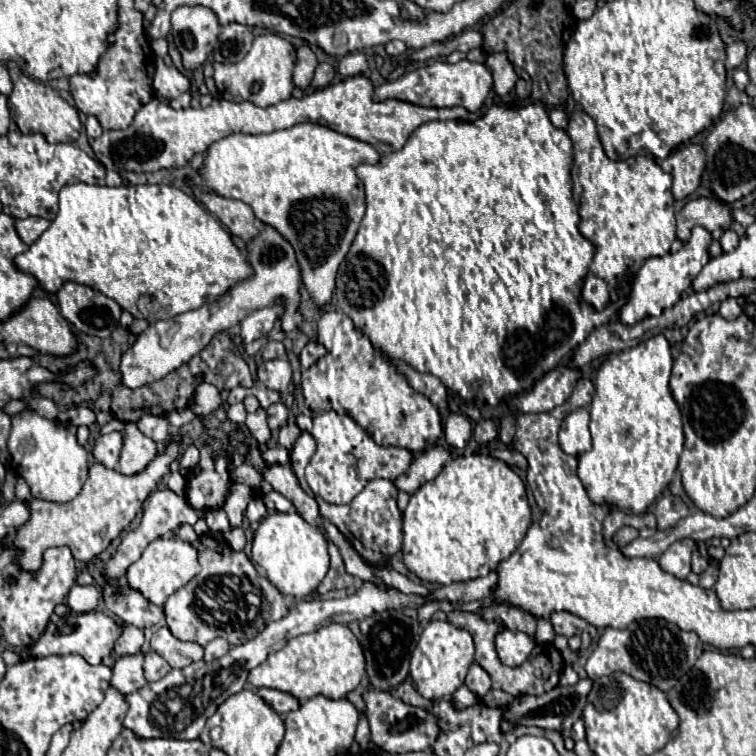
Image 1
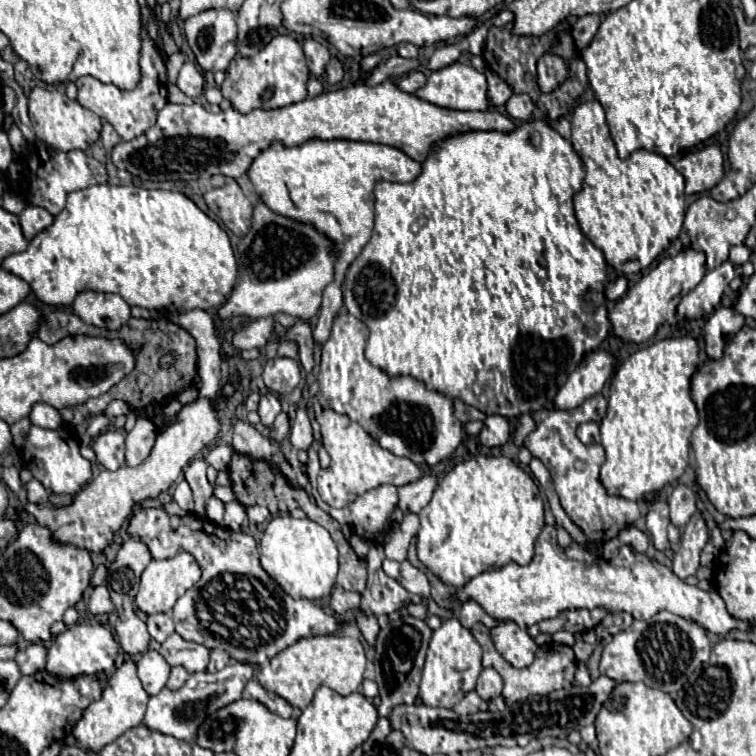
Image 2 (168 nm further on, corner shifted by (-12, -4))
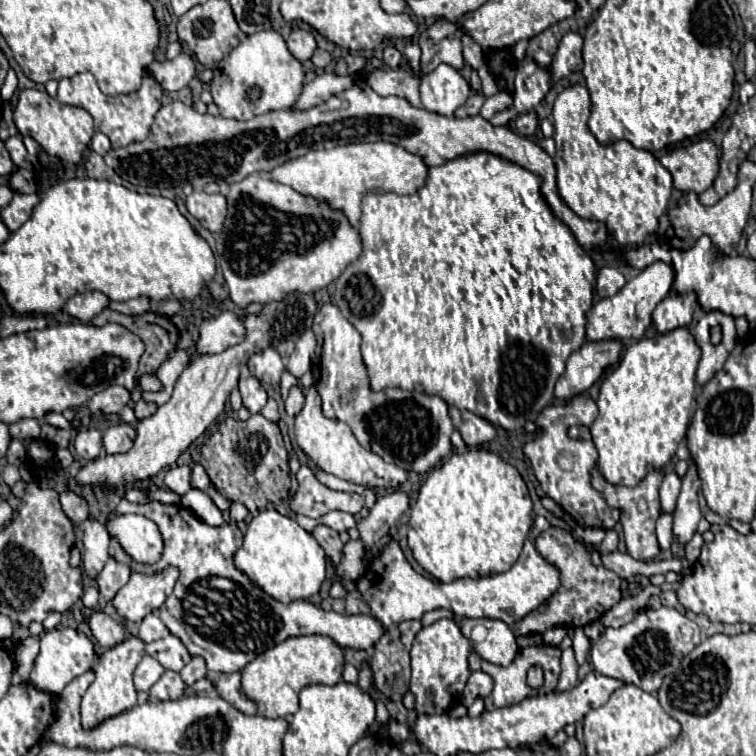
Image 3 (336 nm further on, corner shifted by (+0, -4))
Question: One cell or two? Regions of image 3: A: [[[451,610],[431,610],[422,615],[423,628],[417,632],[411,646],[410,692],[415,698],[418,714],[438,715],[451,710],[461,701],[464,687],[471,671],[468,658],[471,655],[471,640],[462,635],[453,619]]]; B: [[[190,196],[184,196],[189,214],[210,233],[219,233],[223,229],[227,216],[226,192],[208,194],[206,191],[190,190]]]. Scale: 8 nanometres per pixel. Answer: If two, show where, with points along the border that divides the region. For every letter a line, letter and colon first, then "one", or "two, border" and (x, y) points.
A: two, border (452, 619), (450, 617), (442, 617), (423, 627)
B: one

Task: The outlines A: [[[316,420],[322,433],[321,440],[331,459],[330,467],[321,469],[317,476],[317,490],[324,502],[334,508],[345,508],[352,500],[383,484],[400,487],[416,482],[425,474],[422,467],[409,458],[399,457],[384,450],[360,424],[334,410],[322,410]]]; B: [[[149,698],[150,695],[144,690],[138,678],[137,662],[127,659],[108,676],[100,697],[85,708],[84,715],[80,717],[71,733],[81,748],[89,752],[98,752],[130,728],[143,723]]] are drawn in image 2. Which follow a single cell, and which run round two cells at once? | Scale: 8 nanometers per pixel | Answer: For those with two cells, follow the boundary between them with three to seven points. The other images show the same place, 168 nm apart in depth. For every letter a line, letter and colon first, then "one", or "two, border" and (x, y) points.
A: one
B: one

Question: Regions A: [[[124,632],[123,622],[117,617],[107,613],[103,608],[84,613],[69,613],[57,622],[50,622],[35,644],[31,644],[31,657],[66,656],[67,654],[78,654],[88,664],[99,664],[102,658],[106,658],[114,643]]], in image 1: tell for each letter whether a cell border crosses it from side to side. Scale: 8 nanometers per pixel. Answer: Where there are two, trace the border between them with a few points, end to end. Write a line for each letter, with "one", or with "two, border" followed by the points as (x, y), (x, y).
A: one

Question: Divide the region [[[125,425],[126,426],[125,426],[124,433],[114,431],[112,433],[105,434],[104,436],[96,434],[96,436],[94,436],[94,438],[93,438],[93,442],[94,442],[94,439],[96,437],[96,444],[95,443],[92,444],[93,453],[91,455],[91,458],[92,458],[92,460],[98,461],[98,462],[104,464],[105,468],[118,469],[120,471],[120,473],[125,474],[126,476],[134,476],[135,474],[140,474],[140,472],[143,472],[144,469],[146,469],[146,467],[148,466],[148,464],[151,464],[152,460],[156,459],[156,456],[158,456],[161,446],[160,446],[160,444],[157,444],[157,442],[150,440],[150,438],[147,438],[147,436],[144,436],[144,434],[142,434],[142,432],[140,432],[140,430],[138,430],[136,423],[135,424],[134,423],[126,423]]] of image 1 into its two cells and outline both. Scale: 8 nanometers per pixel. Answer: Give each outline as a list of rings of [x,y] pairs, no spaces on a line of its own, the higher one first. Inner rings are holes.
[[[135,423],[125,424],[124,445],[120,455],[118,470],[126,476],[140,474],[156,459],[160,444],[144,436]]]
[[[114,431],[112,433],[105,434],[104,436],[96,434],[96,436],[94,436],[93,438],[93,442],[95,437],[96,437],[96,444],[95,443],[92,444],[93,447],[93,453],[91,455],[92,460],[104,464],[105,468],[118,469],[120,455],[122,453],[122,448],[124,445],[123,433]]]

